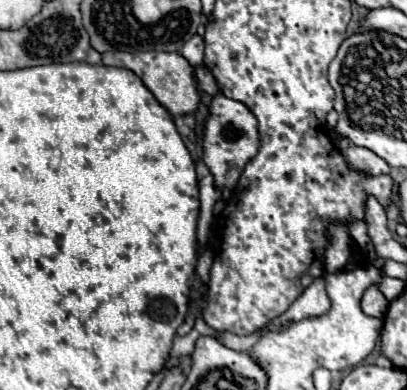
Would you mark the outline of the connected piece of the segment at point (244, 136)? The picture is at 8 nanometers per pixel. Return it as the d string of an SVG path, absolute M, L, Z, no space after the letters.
M216 95L212 101L212 115L204 129L204 163L210 167L216 185L222 189L222 199L228 199L242 169L254 157L254 153L258 153L258 127L254 115L242 103Z

